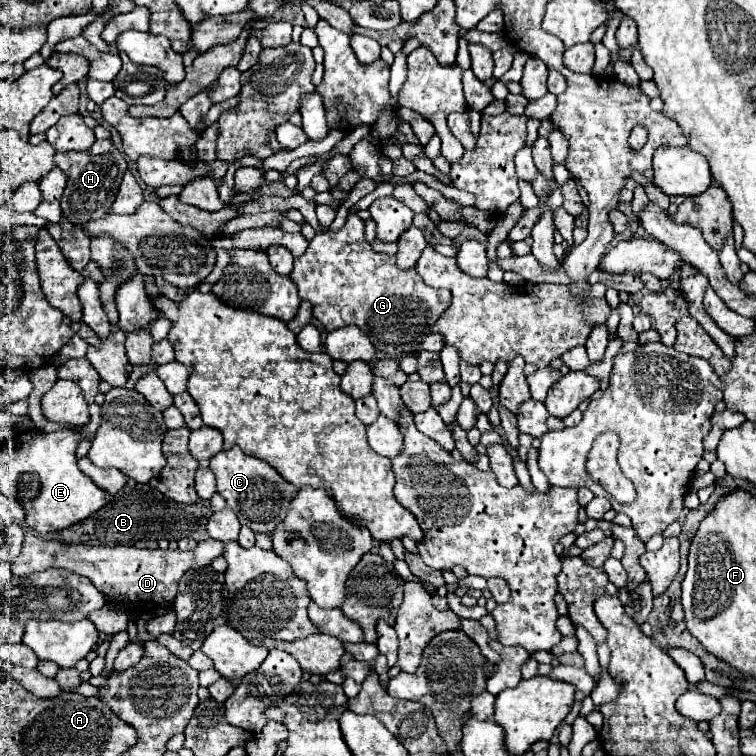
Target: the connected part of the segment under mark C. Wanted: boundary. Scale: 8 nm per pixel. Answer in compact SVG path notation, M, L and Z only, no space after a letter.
M240 447L220 451L210 459L210 469L216 475L218 493L226 499L226 507L232 509L242 525L248 525L254 531L255 545L263 550L272 549L272 533L286 519L290 511L290 501L296 497L296 487L288 483L274 467L262 459L248 457Z

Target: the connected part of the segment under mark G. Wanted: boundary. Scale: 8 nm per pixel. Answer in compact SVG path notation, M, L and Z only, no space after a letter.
M354 213L348 215L340 231L318 233L310 241L306 253L294 261L290 279L296 283L300 299L314 305L314 317L326 331L338 329L338 293L348 293L340 303L342 325L356 325L370 337L380 351L380 357L370 363L372 373L394 381L398 387L406 383L398 357L416 353L424 335L432 333L434 323L450 305L448 289L428 287L414 269L400 271L394 257L374 253L364 239L364 221Z

